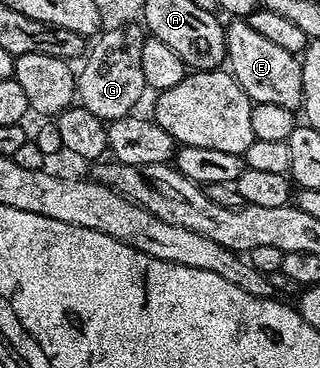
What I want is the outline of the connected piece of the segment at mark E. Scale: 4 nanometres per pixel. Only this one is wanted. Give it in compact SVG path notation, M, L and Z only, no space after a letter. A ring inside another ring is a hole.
M234 19L226 25L227 57L229 73L241 84L252 103L278 104L280 108L298 111L303 104L303 63L296 55L285 52L278 44L272 44L266 36L248 26L242 19Z

